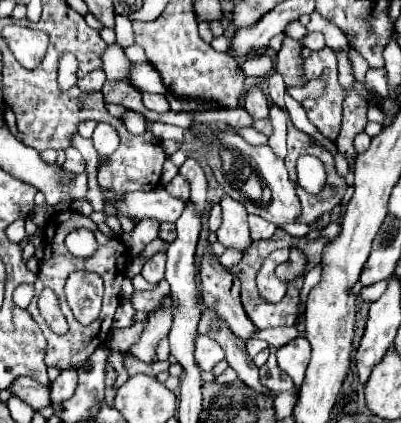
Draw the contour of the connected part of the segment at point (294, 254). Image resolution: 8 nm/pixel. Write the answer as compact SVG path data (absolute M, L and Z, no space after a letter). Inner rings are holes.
M291 249L289 263L279 265L277 277L283 279L283 281L293 281L293 279L297 279L299 275L303 275L303 269L305 269L305 257L303 257L303 253L299 253L297 249Z

